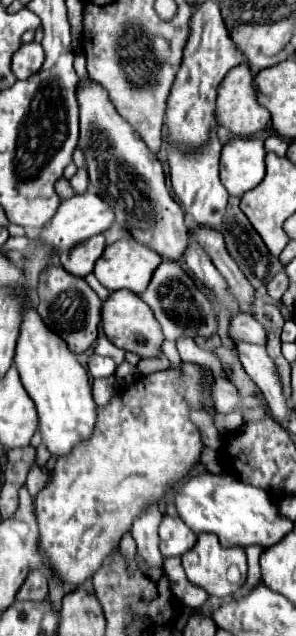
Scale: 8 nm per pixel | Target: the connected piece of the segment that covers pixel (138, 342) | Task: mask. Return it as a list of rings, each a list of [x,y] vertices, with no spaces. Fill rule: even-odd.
[[[120,289],[120,291],[112,291],[108,295],[108,299],[102,303],[100,309],[100,317],[102,317],[102,329],[106,333],[106,337],[120,349],[124,351],[132,351],[138,353],[140,357],[154,357],[160,351],[160,345],[164,341],[164,335],[160,331],[160,325],[156,323],[152,309],[132,291],[128,289]]]

